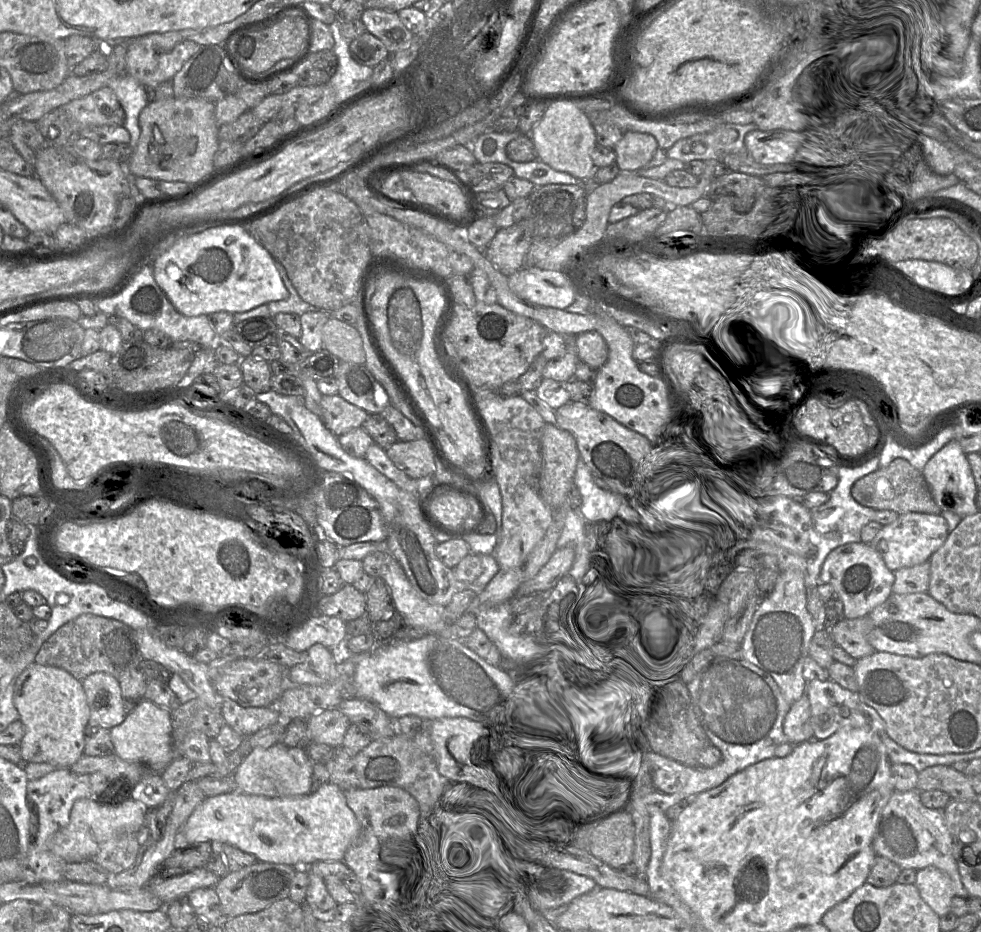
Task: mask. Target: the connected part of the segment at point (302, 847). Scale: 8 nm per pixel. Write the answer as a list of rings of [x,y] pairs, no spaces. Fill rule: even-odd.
[[[330,782],[316,792],[290,797],[270,798],[235,791],[206,797],[176,834],[175,850],[202,842],[218,842],[254,855],[261,862],[309,867],[317,861],[343,861],[347,849],[358,839],[361,830],[360,822],[347,804],[345,791]]]

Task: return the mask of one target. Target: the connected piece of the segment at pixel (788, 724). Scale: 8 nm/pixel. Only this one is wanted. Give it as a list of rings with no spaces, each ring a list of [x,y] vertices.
[[[807,694],[792,704],[783,723],[783,732],[790,744],[797,745],[813,738],[811,708]]]

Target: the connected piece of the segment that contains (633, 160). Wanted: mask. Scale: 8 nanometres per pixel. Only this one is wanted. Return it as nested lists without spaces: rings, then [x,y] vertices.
[[[627,131],[616,144],[616,164],[620,170],[639,171],[658,149],[656,139],[647,133]]]

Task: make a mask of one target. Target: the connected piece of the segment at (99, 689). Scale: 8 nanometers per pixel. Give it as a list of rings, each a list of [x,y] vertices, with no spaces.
[[[97,672],[82,681],[90,709],[90,726],[111,729],[121,724],[127,715],[119,681],[112,675]]]

